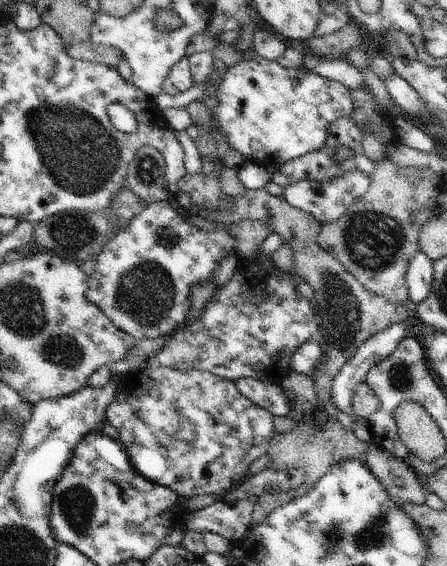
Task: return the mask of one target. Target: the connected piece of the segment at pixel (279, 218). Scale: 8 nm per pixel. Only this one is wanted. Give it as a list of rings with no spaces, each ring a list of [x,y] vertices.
[[[265,188],[245,190],[243,195],[230,197],[236,204],[231,210],[197,214],[208,221],[236,223],[237,220],[247,218],[264,221],[271,224],[274,232],[279,233],[287,243],[290,243],[295,252],[295,261],[292,273],[301,282],[307,282],[314,291],[311,299],[313,305],[319,307],[319,315],[323,321],[320,341],[325,350],[325,359],[319,368],[316,368],[311,377],[315,388],[316,406],[311,409],[323,409],[323,403],[332,404],[332,383],[334,377],[341,371],[355,354],[356,349],[374,335],[381,333],[393,324],[407,319],[407,311],[401,304],[394,304],[386,297],[378,296],[361,285],[354,275],[347,273],[345,268],[331,254],[321,249],[317,236],[323,227],[313,215],[301,208],[293,207],[284,197],[268,194]]]

